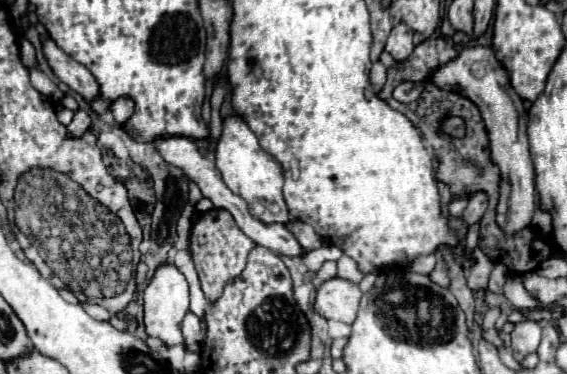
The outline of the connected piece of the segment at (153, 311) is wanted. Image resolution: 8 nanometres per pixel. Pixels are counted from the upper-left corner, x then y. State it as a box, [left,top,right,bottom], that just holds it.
[145,264,189,346]

